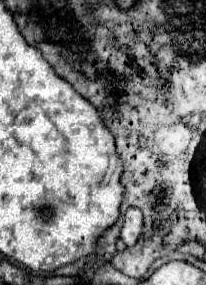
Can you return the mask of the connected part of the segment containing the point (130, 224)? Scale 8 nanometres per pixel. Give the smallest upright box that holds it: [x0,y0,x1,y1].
[121,208,143,246]

